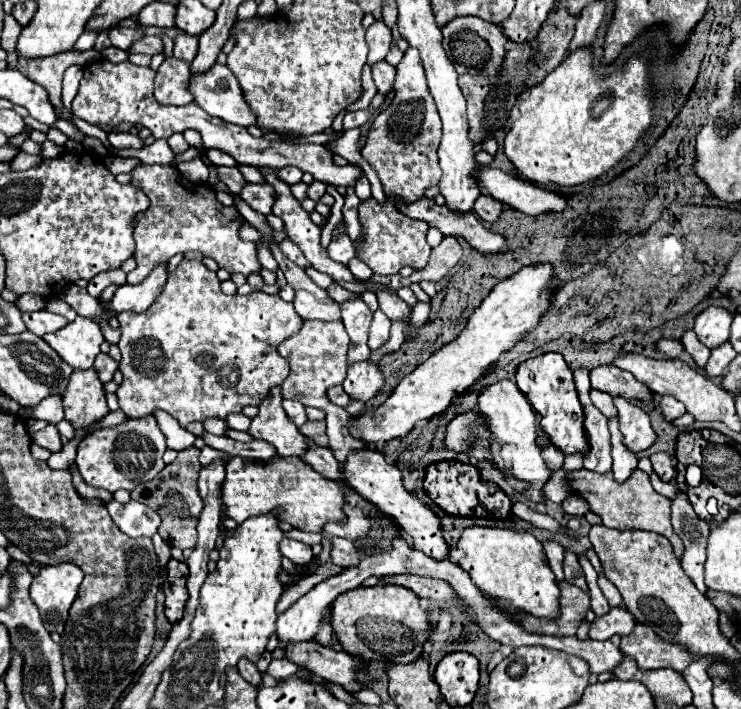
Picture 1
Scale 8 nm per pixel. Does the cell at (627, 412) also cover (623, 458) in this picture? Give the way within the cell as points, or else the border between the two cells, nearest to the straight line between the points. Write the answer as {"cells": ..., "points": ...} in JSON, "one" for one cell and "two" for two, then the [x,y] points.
{"cells":"two","points":[[618,415],[619,429],[622,431],[623,434],[623,443],[626,444],[626,446],[632,452],[635,452],[636,455]]}

